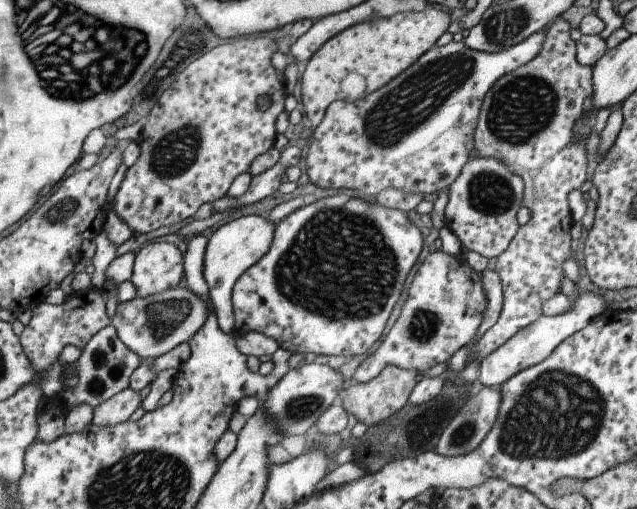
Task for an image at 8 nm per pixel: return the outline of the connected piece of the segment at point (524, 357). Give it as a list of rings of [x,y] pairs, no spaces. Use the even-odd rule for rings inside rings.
[[[584,291],[577,295],[572,301],[571,308],[561,314],[554,316],[543,316],[540,314],[532,323],[519,329],[512,337],[508,338],[498,349],[495,349],[480,361],[478,374],[476,375],[477,384],[484,387],[490,385],[502,385],[515,373],[527,367],[540,363],[556,349],[567,337],[576,333],[579,329],[586,327],[587,323],[595,320],[600,313],[607,309],[607,302],[603,296],[592,291]]]

